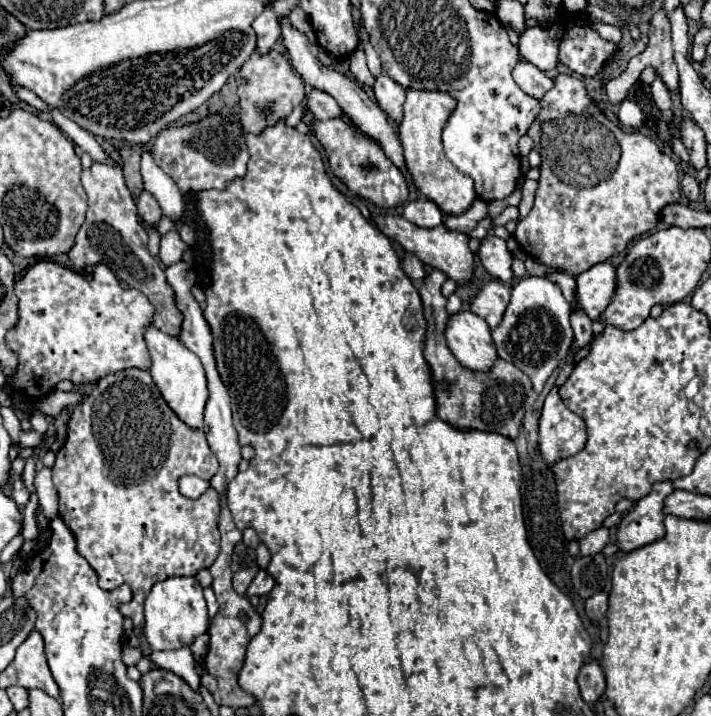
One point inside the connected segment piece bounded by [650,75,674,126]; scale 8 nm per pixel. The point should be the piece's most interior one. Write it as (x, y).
(660, 94)

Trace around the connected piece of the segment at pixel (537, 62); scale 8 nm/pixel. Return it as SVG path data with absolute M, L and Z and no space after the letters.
M526 28L518 38L518 50L524 60L540 70L552 70L558 64L558 42L562 32L544 32L542 28Z

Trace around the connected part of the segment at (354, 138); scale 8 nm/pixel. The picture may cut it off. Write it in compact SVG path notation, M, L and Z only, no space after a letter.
M332 118L328 122L314 122L314 134L320 140L320 144L326 150L330 170L336 178L340 178L350 192L362 196L362 199L375 204L381 209L390 209L383 196L383 187L385 184L397 185L400 189L400 202L397 206L407 202L409 197L409 188L405 176L384 156L380 146L352 128L344 118Z

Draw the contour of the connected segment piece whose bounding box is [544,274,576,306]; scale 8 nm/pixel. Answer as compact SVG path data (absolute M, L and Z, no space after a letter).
M546 274L544 278L548 278L550 282L558 284L564 298L574 306L574 288L576 288L576 282L574 282L574 276L562 276L562 274Z

